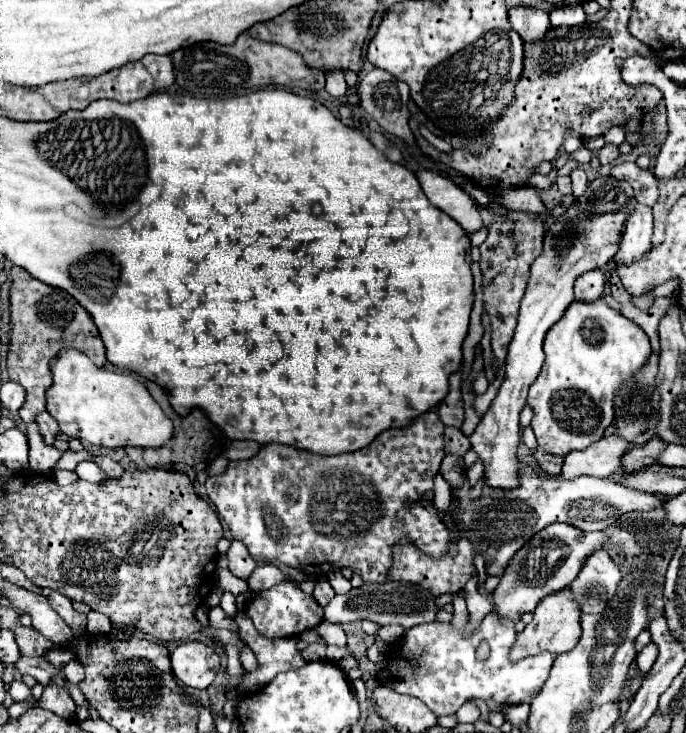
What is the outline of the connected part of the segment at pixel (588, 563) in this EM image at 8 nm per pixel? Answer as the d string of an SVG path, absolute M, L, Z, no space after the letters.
M597 550L585 560L585 566L571 584L581 612L603 612L621 580L621 570L605 550Z

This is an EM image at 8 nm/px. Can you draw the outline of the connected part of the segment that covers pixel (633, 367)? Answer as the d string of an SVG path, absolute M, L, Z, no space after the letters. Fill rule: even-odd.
M595 300L593 304L573 302L565 310L565 316L545 336L543 350L547 358L527 396L527 404L535 412L531 428L537 436L537 444L545 452L553 456L565 456L571 450L583 450L603 438L605 430L615 420L613 398L617 388L625 382L625 378L633 378L641 366L645 366L651 356L651 346L647 334L635 322L609 308L603 300Z

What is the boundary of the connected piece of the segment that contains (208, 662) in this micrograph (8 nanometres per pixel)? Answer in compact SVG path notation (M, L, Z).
M199 640L181 642L171 652L171 668L185 686L205 690L215 680L219 670L219 656L211 646Z

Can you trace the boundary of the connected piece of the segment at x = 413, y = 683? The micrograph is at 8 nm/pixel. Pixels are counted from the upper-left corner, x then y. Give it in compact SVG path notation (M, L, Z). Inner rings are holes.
M489 612L475 632L463 636L463 630L457 630L451 622L429 622L405 630L401 646L397 652L389 654L391 664L395 666L397 677L381 682L398 693L408 694L423 700L437 716L455 714L463 702L471 698L493 700L497 704L521 704L531 702L543 688L555 656L551 652L541 652L537 656L527 656L525 660L509 660L509 652L515 644L517 630L513 620ZM479 642L489 642L489 656L481 660L477 656Z

